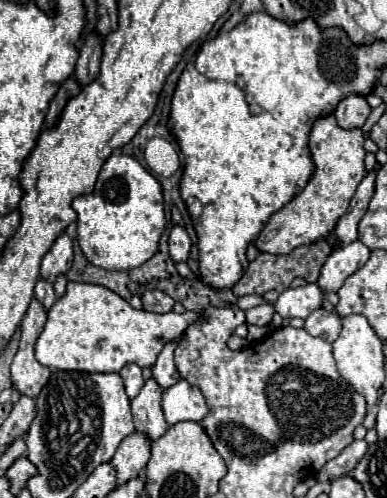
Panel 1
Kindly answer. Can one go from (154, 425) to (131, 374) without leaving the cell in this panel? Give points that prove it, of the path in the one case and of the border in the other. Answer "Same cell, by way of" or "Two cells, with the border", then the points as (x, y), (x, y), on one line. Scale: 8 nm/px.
Two cells, with the border (130, 400), (135, 399), (135, 397), (139, 395), (141, 389), (143, 388), (144, 380)

